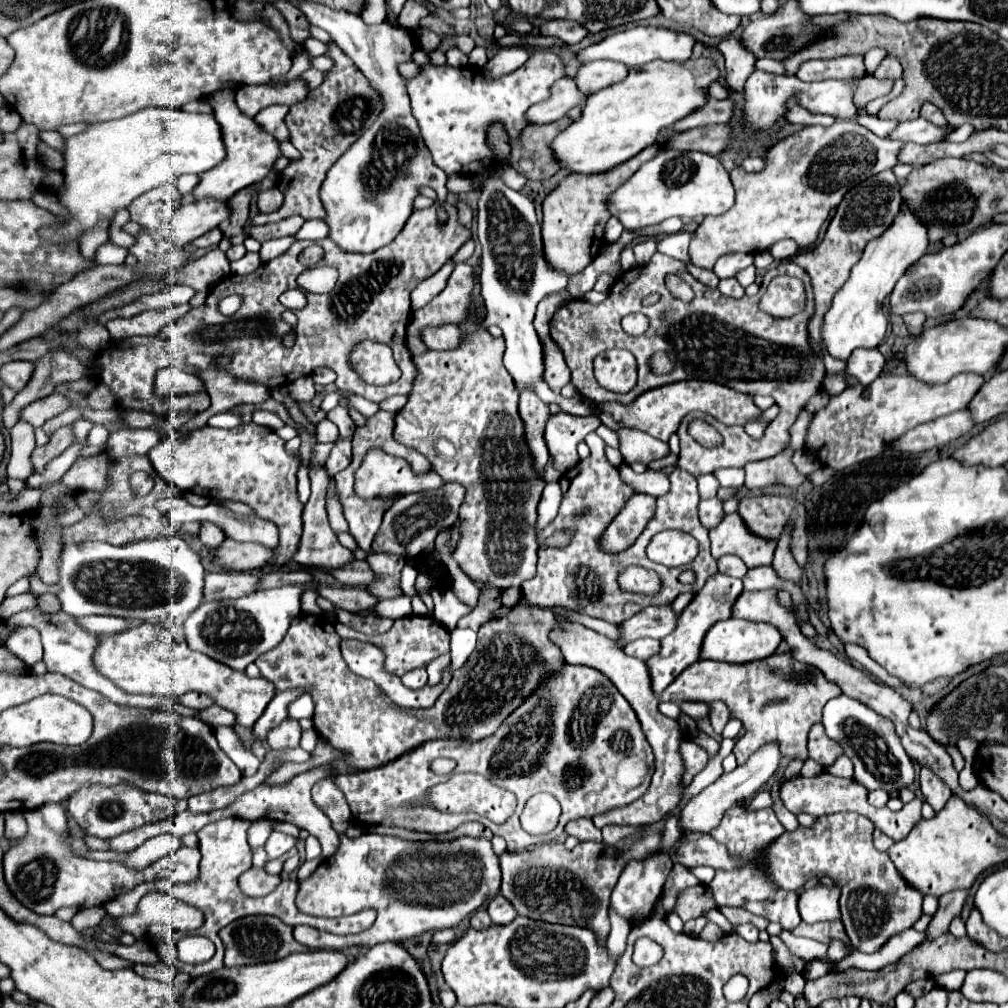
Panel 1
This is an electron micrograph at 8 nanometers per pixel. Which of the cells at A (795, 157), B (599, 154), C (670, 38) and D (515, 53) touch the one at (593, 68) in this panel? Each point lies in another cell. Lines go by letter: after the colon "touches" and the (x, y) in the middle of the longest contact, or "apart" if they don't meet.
A: apart
B: touches (610, 84)
C: touches (608, 59)
D: apart

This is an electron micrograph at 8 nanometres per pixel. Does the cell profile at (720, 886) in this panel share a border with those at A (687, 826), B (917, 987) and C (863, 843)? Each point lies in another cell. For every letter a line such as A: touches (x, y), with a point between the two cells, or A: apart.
A: touches (722, 817)
B: apart
C: touches (765, 868)

